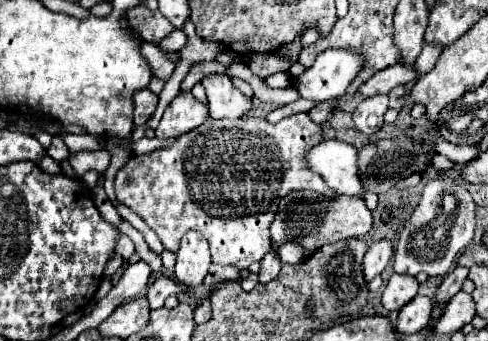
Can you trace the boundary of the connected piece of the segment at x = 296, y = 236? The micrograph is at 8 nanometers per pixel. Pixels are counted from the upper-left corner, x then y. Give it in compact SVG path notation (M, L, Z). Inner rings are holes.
M299 190L289 192L279 202L279 210L275 214L275 220L269 226L269 238L271 246L283 246L285 242L301 244L305 250L305 260L313 256L315 250L319 250L325 244L339 242L345 238L361 238L369 232L373 222L371 210L365 206L365 200L361 196L337 196L337 198L323 198L317 192L311 190Z

